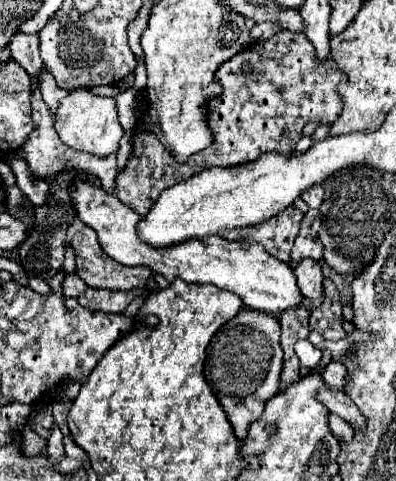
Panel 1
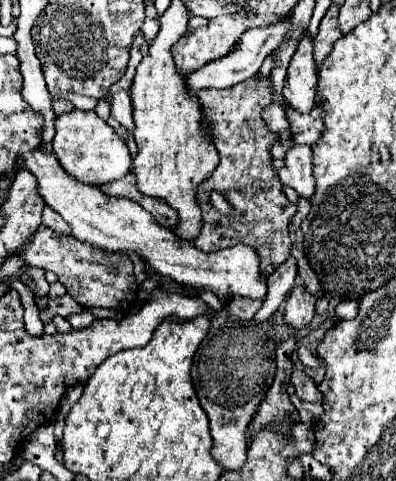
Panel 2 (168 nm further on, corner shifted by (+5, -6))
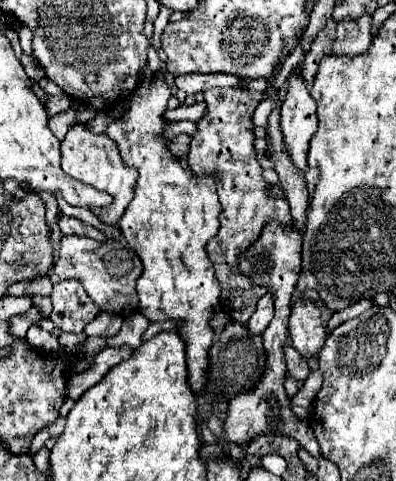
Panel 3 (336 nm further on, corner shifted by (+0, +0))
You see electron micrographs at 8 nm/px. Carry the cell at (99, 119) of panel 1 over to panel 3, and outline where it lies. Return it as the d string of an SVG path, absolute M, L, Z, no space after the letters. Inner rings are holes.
M76 124L66 134L60 150L62 150L62 170L66 174L70 174L72 178L86 182L86 184L94 186L96 190L102 190L114 198L114 202L110 206L106 206L106 208L91 207L90 210L102 224L116 226L134 196L134 186L136 186L136 178L138 178L138 172L134 172L134 168L126 168L122 164L122 156L118 152L116 142L112 138L108 138L106 134L88 132L84 128L84 124Z

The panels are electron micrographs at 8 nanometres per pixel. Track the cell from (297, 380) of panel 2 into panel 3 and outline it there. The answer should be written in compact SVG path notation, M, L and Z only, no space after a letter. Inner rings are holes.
M286 338L286 344L284 344L284 356L286 356L286 368L288 368L288 374L294 376L296 380L306 380L308 374L310 374L310 368L308 368L308 364L306 364L306 360L302 360L302 356L294 350L290 338Z

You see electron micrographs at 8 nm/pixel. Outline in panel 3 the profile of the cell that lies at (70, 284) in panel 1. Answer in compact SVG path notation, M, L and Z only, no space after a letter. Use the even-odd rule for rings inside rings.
M42 276L38 280L34 280L28 288L26 288L26 296L50 296L52 292L52 282L48 276Z

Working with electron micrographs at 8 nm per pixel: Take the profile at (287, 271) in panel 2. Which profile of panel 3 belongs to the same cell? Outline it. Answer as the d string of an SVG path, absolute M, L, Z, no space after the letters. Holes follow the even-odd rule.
M264 294L258 302L258 308L256 312L252 314L250 322L248 322L248 336L254 336L254 334L262 334L266 330L266 326L270 324L274 316L274 304L272 304L272 296L270 294Z

